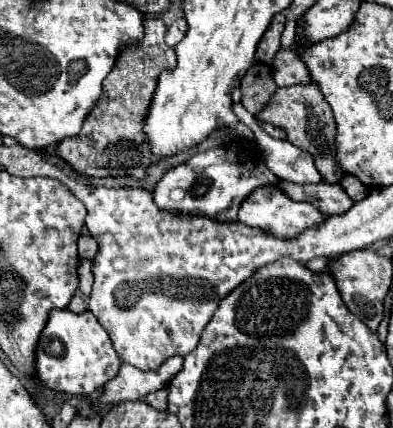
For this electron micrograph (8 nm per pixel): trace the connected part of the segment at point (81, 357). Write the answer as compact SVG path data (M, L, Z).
M53 309L49 313L49 321L41 331L35 351L35 377L43 387L69 395L89 395L113 379L119 365L121 359L109 333L91 311L73 313L69 309Z

